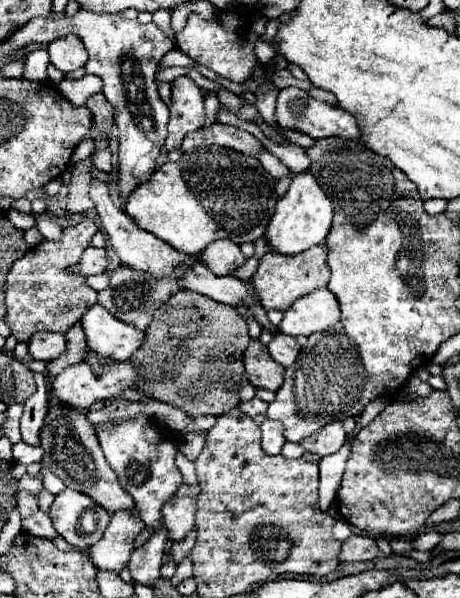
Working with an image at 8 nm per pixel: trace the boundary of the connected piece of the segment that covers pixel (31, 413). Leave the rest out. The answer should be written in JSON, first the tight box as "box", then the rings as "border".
{"box":[20,373,48,446],"border":[[[34,373],[36,394],[24,402],[24,414],[20,420],[22,440],[30,446],[40,446],[40,430],[48,412],[48,384],[42,374]]]}

